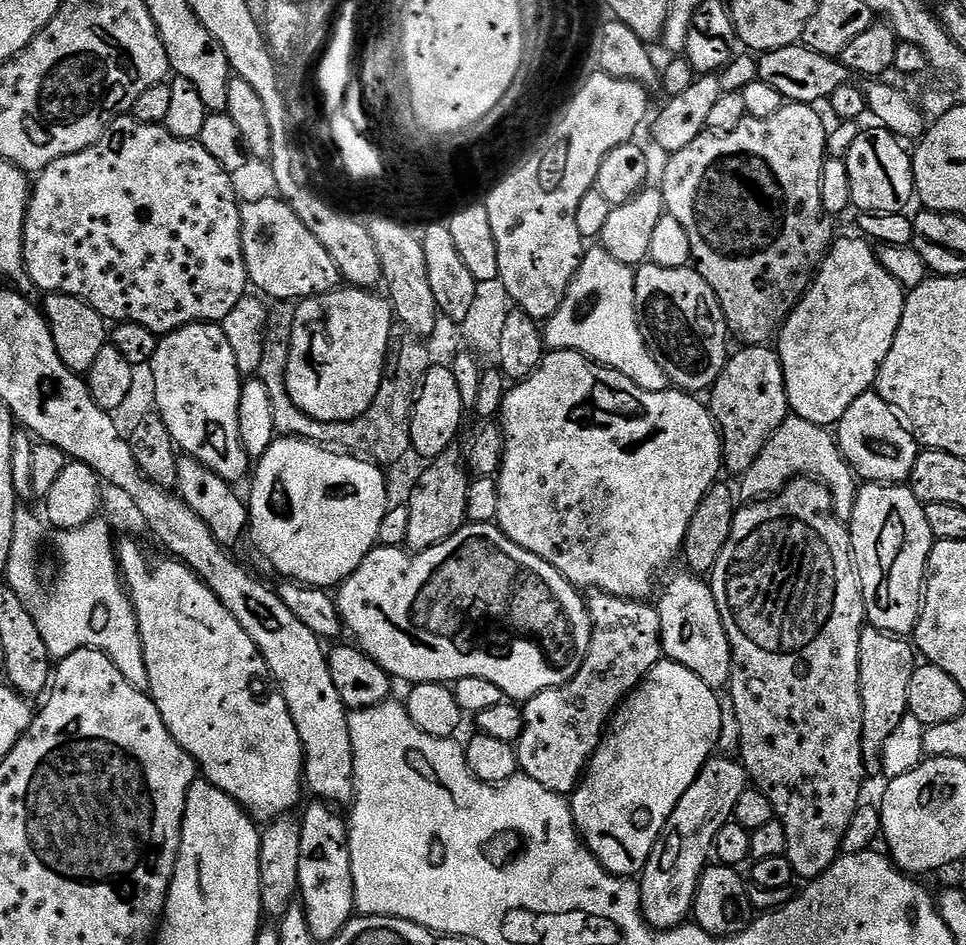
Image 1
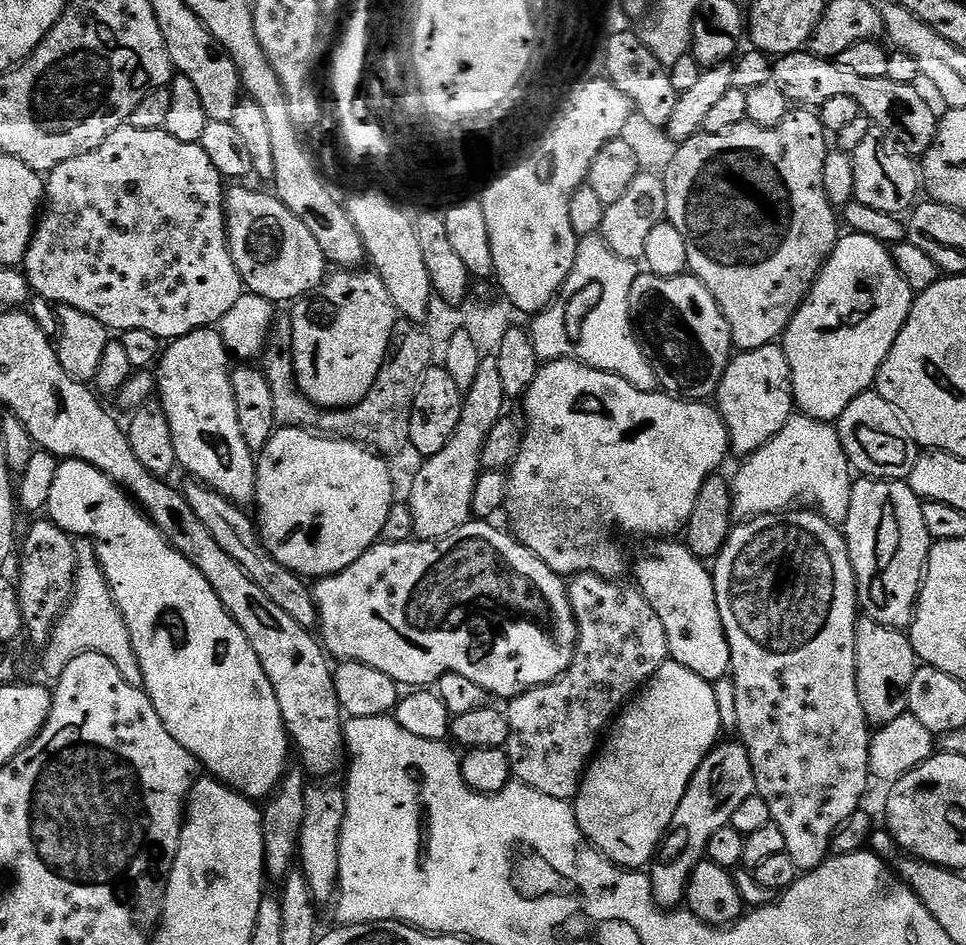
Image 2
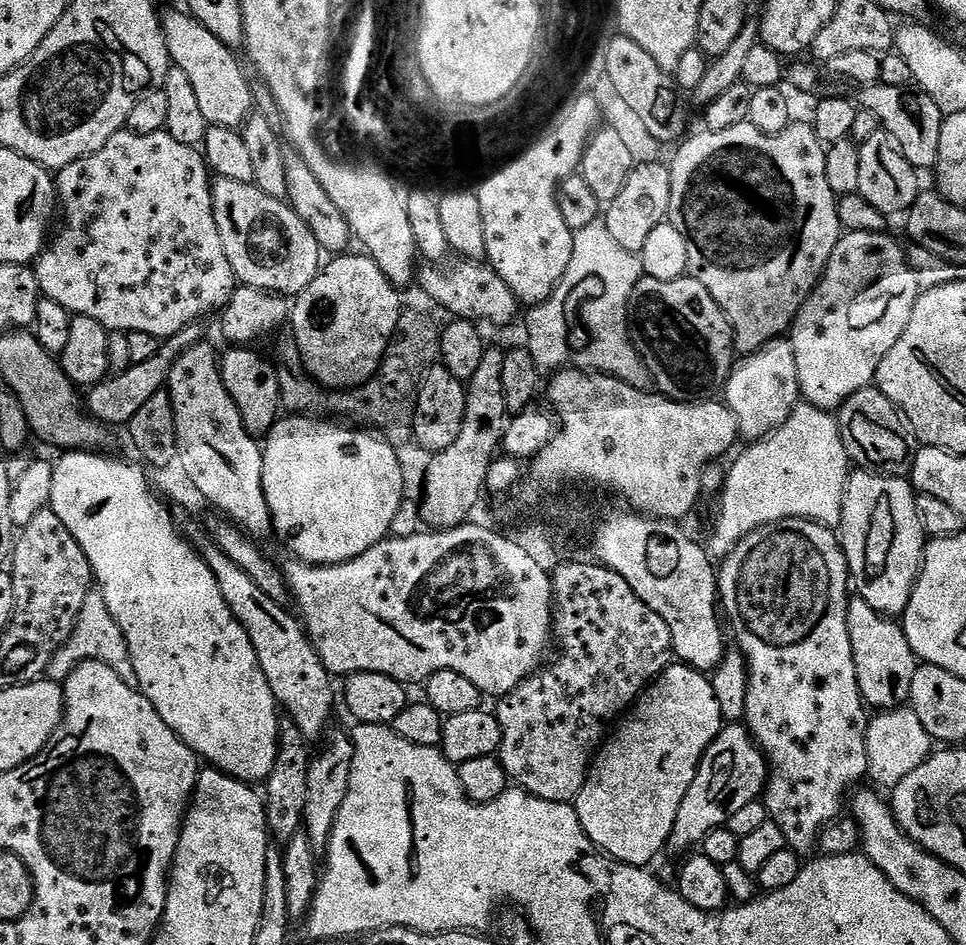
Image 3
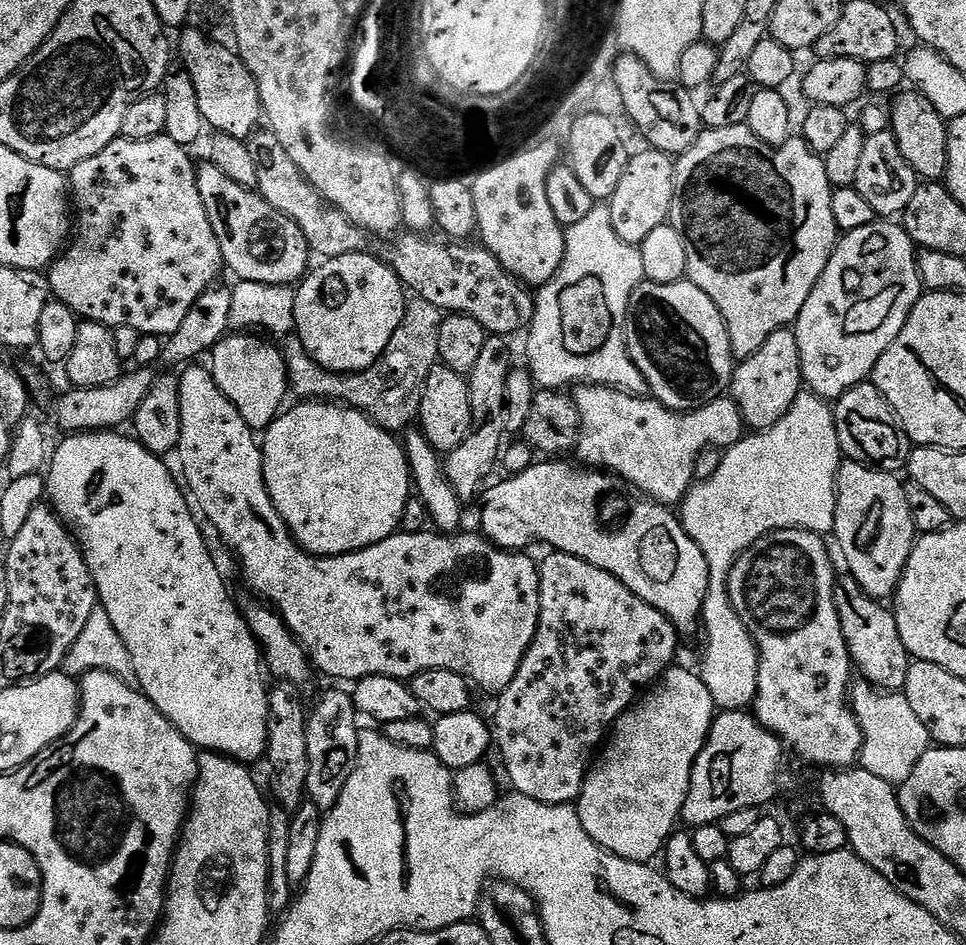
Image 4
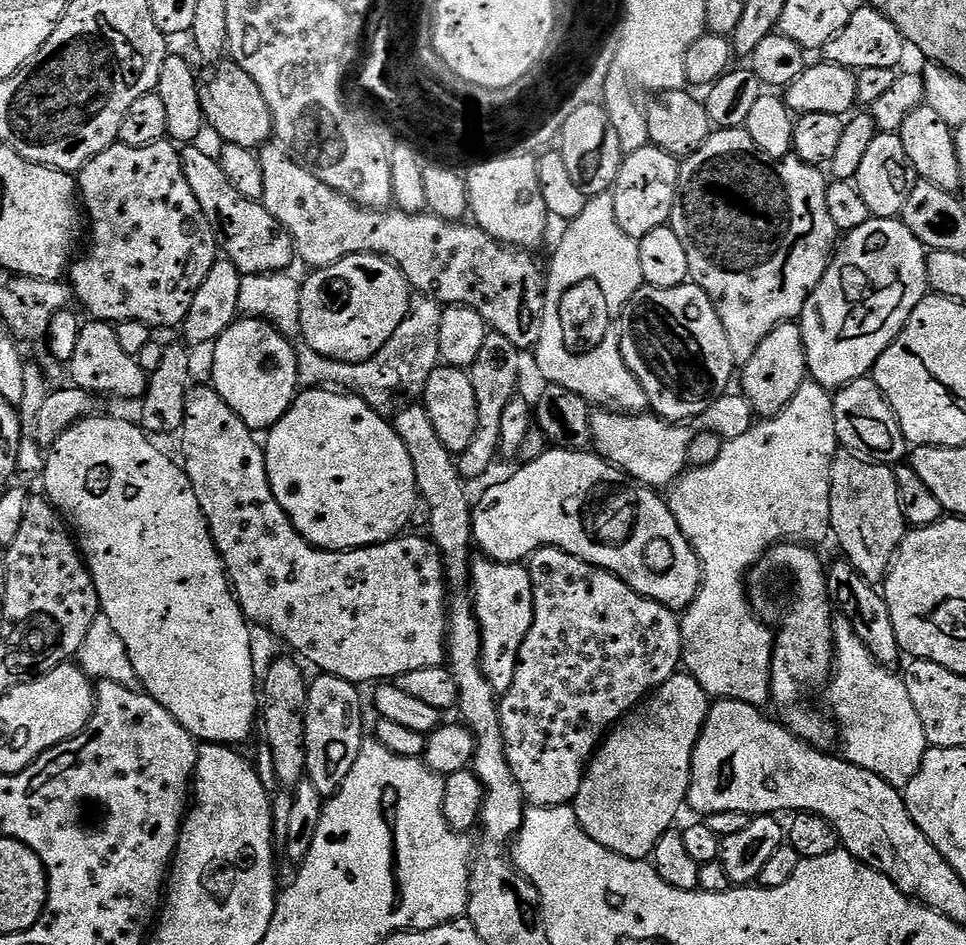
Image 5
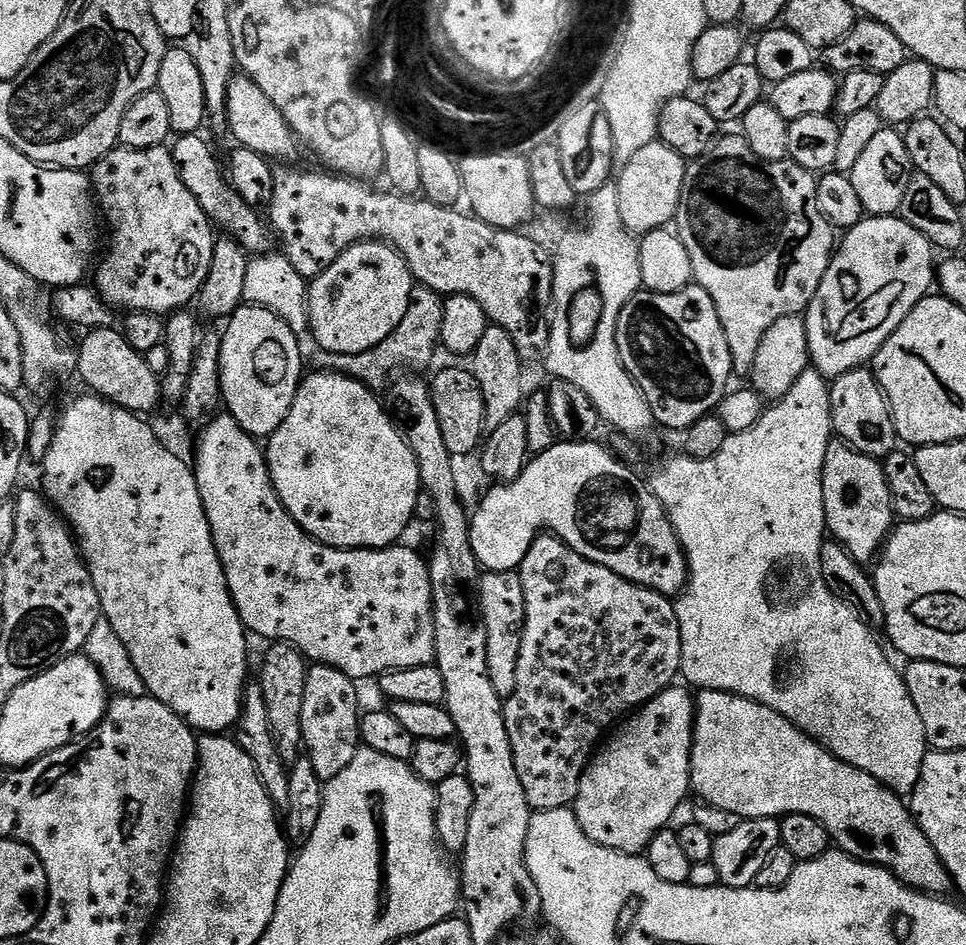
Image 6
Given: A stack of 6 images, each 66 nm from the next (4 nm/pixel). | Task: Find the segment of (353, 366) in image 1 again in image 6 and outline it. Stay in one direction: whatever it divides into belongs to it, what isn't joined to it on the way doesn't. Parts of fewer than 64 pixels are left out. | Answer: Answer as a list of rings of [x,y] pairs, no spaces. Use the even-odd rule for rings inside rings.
[[[361,242],[359,244],[353,244],[321,276],[315,277],[308,285],[308,327],[310,329],[310,336],[316,339],[317,345],[315,347],[326,352],[333,352],[334,354],[362,354],[366,350],[378,346],[378,342],[390,338],[390,334],[394,334],[398,322],[402,322],[402,318],[406,318],[406,310],[412,305],[413,301],[413,287],[412,271],[409,270],[408,263],[405,262],[400,256],[400,253],[392,245],[383,242]]]

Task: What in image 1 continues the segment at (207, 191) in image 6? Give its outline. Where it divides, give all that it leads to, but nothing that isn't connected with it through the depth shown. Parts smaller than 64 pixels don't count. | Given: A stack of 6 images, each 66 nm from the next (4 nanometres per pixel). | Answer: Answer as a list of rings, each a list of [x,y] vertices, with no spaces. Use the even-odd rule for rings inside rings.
[[[273,198],[244,204],[240,217],[244,261],[253,289],[261,288],[256,290],[265,297],[273,296],[271,299],[276,302],[303,302],[341,287],[340,271],[334,266],[334,258],[326,254],[326,244],[318,242],[318,238],[302,226],[302,218],[294,214],[285,200]]]

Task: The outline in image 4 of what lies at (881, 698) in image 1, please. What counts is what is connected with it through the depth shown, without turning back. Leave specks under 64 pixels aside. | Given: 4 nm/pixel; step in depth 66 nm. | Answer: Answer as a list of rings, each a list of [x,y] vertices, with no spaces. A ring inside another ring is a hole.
[[[844,574],[837,579],[834,590],[834,602],[838,606],[838,618],[842,622],[842,634],[848,643],[848,652],[857,673],[874,688],[886,692],[899,693],[906,682],[910,657],[902,638],[898,634],[896,613],[891,607],[876,600],[851,574]]]

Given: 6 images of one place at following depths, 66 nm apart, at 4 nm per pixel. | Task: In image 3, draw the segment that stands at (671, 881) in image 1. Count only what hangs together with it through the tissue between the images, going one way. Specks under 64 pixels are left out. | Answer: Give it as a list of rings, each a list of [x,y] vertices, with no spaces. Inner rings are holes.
[[[732,722],[721,728],[701,758],[694,782],[690,782],[686,798],[682,798],[682,806],[678,806],[678,818],[674,818],[674,830],[667,847],[687,853],[692,850],[687,848],[703,845],[711,828],[727,825],[729,818],[738,814],[742,806],[761,799],[768,774],[768,762],[743,723]]]

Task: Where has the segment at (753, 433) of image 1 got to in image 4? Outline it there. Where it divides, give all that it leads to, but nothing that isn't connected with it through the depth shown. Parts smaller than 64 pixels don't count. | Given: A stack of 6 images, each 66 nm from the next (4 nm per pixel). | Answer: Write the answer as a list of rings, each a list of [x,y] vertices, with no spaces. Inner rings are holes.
[[[791,327],[778,330],[750,358],[735,365],[730,385],[731,399],[735,400],[745,425],[759,430],[774,426],[790,410],[794,398],[802,391],[798,338]]]

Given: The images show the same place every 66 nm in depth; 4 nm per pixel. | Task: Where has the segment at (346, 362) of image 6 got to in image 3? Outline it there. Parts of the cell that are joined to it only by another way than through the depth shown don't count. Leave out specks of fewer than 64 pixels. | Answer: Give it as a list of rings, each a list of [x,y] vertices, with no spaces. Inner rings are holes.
[[[401,311],[396,335],[389,343],[384,363],[365,384],[351,390],[329,390],[312,379],[302,362],[296,337],[291,334],[281,335],[280,345],[276,348],[276,356],[274,355],[276,373],[280,379],[281,405],[289,413],[298,416],[314,416],[318,420],[339,418],[341,421],[363,426],[379,434],[393,448],[403,449],[403,444],[411,445],[414,440],[414,414],[420,397],[420,385],[424,383],[428,369],[437,363],[441,331],[441,325],[436,325],[430,317],[423,316],[420,312]]]

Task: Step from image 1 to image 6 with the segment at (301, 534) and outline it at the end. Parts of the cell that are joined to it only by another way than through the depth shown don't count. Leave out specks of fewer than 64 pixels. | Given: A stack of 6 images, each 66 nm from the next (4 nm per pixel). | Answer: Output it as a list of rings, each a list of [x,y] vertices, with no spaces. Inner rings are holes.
[[[313,371],[313,376],[305,375],[300,382],[300,389],[294,394],[294,402],[290,406],[290,414],[286,414],[286,422],[274,430],[274,434],[266,440],[266,459],[270,478],[274,482],[274,490],[282,502],[282,506],[302,526],[304,532],[309,532],[314,539],[332,548],[390,548],[397,543],[396,540],[412,524],[415,514],[415,504],[422,491],[420,475],[418,474],[418,462],[410,450],[410,446],[404,441],[404,435],[392,422],[392,417],[386,411],[373,389],[366,387],[349,376],[343,376],[341,372]]]

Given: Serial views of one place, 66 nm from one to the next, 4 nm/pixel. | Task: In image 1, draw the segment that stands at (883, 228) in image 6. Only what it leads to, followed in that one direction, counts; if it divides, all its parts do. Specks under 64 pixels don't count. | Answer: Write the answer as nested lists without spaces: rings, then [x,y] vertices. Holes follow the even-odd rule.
[[[837,239],[835,243],[829,247],[827,256],[825,256],[824,261],[821,262],[812,283],[808,285],[807,292],[804,293],[800,303],[797,304],[796,309],[790,313],[788,319],[784,322],[784,327],[781,328],[778,333],[778,341],[780,340],[780,345],[778,345],[780,365],[784,371],[784,385],[786,386],[786,394],[788,395],[789,409],[806,422],[814,422],[821,426],[839,425],[840,419],[844,417],[846,410],[850,410],[850,406],[854,406],[856,399],[860,397],[863,392],[873,391],[876,376],[880,372],[880,367],[886,358],[886,354],[890,354],[890,346],[894,346],[896,331],[902,322],[902,310],[904,309],[904,298],[906,295],[905,289],[900,287],[895,275],[893,275],[891,271],[888,273],[887,270],[876,261],[876,256],[872,253],[873,245],[869,243],[867,239],[859,239],[860,240]]]

